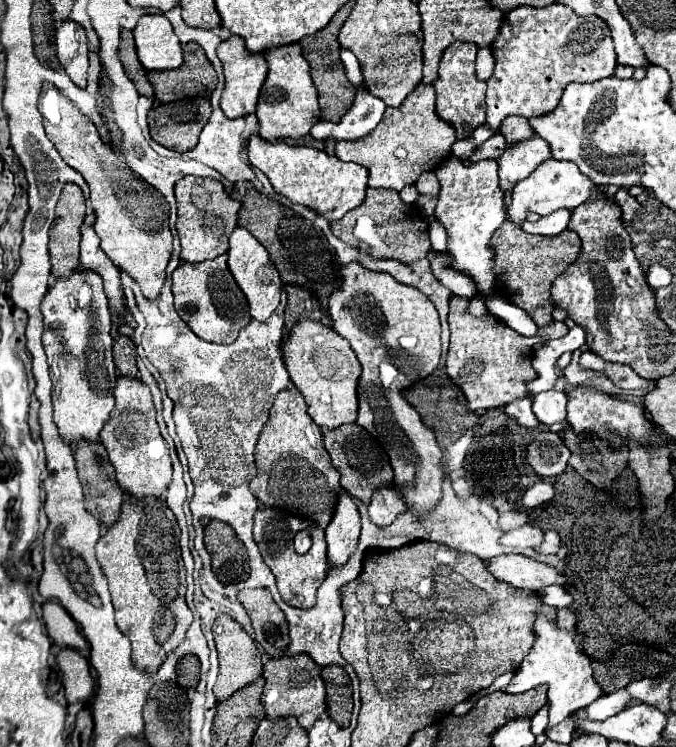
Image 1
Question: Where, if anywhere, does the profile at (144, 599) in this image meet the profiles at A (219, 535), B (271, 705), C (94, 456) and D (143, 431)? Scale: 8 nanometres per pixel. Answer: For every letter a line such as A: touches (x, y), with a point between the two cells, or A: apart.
A: apart
B: apart
C: touches (119, 515)
D: touches (142, 499)

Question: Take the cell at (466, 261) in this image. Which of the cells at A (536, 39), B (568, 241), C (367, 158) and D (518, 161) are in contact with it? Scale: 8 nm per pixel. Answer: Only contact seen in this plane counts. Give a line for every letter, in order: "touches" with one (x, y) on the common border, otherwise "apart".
A: touches (459, 158)
B: touches (494, 253)
C: touches (443, 163)
D: touches (498, 177)

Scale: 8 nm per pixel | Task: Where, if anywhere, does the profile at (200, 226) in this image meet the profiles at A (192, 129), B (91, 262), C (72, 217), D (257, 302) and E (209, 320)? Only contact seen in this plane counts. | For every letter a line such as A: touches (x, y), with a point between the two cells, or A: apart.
A: apart
B: apart
C: apart
D: touches (228, 240)
E: touches (205, 260)

